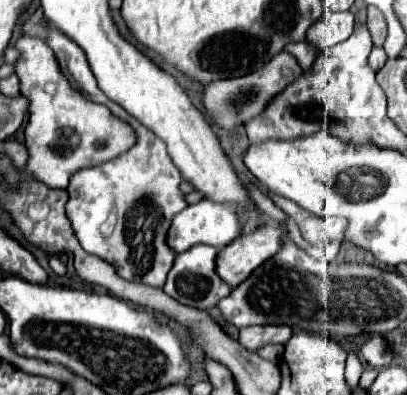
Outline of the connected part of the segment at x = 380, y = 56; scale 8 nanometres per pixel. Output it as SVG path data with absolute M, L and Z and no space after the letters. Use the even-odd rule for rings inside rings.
M374 48L372 54L370 54L370 58L368 58L370 68L372 70L380 70L384 66L384 62L386 62L386 52L382 48Z

